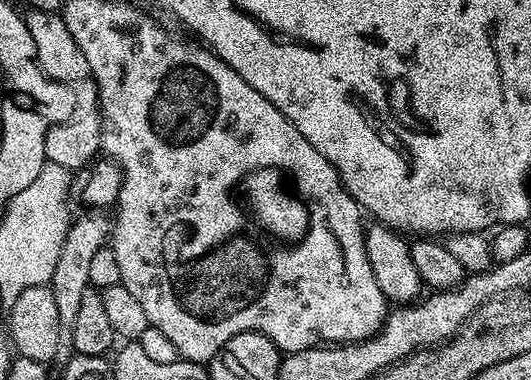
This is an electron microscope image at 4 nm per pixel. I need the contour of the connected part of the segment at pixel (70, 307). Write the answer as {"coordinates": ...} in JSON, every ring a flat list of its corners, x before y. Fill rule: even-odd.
{"coordinates":[[92,208,84,211,72,219,67,240,63,240,63,248,59,252,59,260,55,264,55,276,51,276,48,287,55,296,55,305,59,311,59,348,57,349,56,361,64,364,73,358,73,340,71,330,75,328,75,315,83,296,89,291,89,270,91,259,95,252,99,252,101,246,106,245,111,234,111,218,108,213]]}

